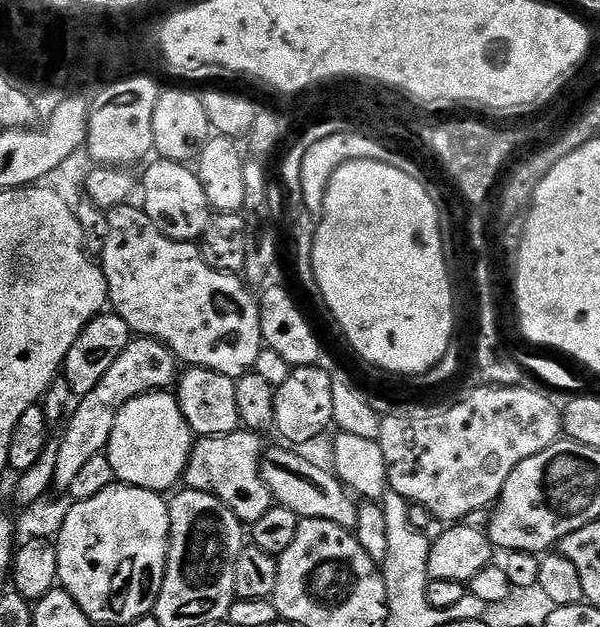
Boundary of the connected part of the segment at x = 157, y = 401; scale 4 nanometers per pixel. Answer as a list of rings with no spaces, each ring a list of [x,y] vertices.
[[[158,390],[129,400],[119,410],[107,455],[120,483],[165,494],[168,488],[176,489],[182,483],[194,443],[195,433],[190,430],[187,418],[183,418],[176,395],[169,390]]]

